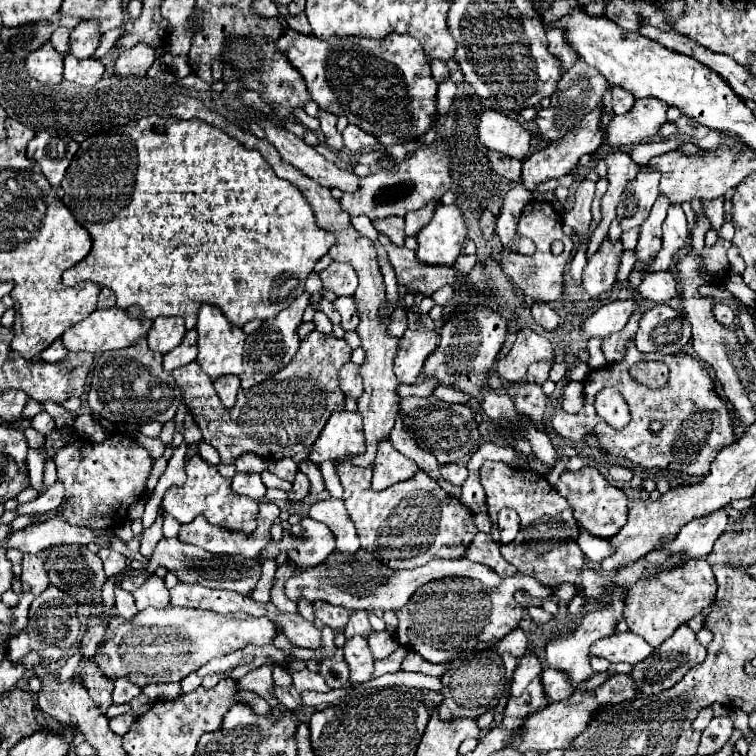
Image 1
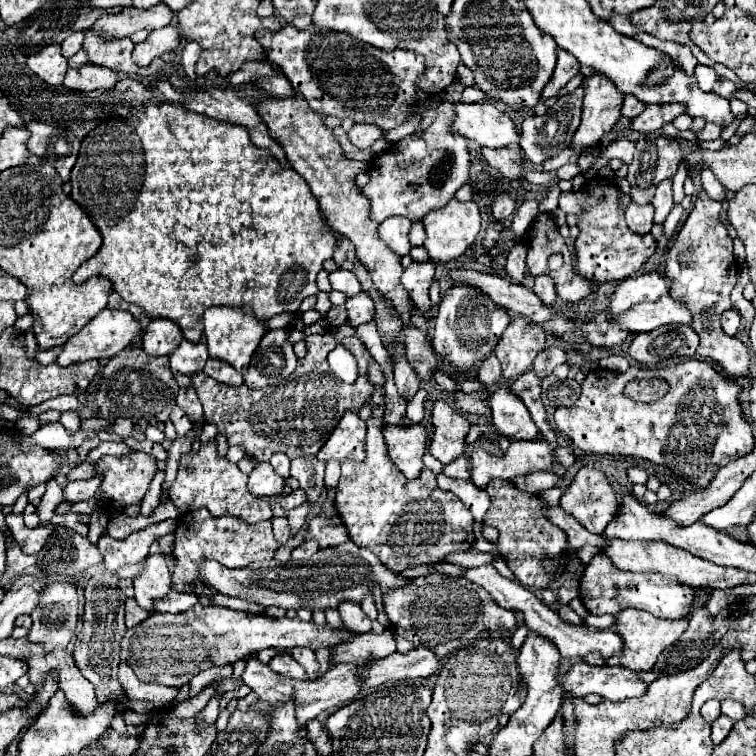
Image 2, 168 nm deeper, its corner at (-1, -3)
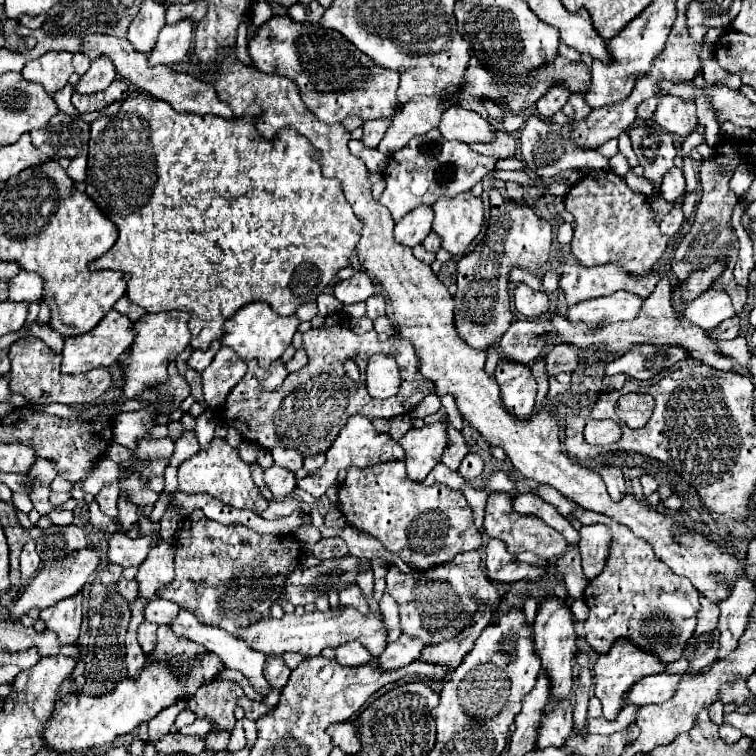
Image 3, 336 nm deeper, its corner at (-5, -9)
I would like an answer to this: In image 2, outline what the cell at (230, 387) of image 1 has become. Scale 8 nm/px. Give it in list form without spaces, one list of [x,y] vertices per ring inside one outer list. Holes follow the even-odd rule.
[[[208,358],[202,372],[206,376],[212,376],[214,380],[218,380],[222,384],[230,384],[230,386],[238,386],[244,382],[242,374],[236,368],[230,368],[230,364],[226,364],[224,360],[218,360],[218,358]]]

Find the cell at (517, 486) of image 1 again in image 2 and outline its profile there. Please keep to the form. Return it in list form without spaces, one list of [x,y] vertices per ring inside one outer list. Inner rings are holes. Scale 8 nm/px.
[[[490,480],[486,492],[492,502],[488,512],[484,514],[484,524],[498,528],[498,552],[506,558],[506,564],[516,576],[516,580],[532,588],[546,588],[552,582],[560,580],[562,576],[546,576],[546,570],[542,570],[542,560],[546,556],[558,556],[558,552],[564,550],[566,534],[550,520],[544,520],[540,512],[540,500],[528,492],[520,492],[508,480]]]

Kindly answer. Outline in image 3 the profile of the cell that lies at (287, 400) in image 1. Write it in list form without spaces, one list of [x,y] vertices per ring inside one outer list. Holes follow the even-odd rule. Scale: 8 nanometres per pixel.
[[[336,312],[326,316],[326,322],[322,328],[310,328],[304,334],[304,350],[308,354],[308,364],[300,368],[298,372],[292,372],[290,378],[284,380],[282,386],[274,390],[264,390],[256,376],[252,372],[246,372],[246,376],[234,386],[234,390],[226,396],[224,404],[220,406],[220,414],[226,426],[236,428],[240,436],[252,444],[258,444],[266,450],[272,450],[274,446],[286,446],[298,450],[304,458],[324,454],[334,438],[340,434],[342,426],[346,426],[348,418],[354,414],[362,414],[366,418],[394,418],[400,414],[406,414],[412,410],[424,396],[434,392],[434,386],[426,378],[420,376],[418,360],[414,356],[414,346],[404,340],[390,336],[390,340],[380,342],[376,332],[370,330],[366,334],[354,334],[348,326],[348,314]],[[374,354],[388,354],[398,362],[400,368],[400,390],[396,396],[386,400],[374,400],[364,382],[366,364],[368,358]],[[354,358],[360,368],[360,380],[354,382],[344,374],[344,360]]]

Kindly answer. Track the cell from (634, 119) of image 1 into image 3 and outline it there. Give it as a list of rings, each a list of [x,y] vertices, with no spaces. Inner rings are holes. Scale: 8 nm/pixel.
[[[662,96],[660,104],[654,112],[654,120],[666,132],[672,132],[678,136],[688,136],[692,132],[692,128],[698,124],[696,104],[682,102],[682,98],[674,98],[674,96]]]

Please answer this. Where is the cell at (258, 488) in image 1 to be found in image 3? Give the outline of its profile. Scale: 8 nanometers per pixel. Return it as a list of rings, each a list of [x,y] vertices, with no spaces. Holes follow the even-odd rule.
[[[272,464],[270,468],[264,470],[264,482],[266,482],[268,490],[272,492],[274,500],[284,500],[286,496],[292,494],[292,490],[296,486],[294,474],[290,470],[276,466],[276,464]]]

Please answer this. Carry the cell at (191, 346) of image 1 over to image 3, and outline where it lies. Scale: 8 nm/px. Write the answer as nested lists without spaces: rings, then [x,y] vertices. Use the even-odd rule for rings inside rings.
[[[192,350],[192,354],[190,354],[190,358],[188,358],[188,366],[192,368],[192,370],[196,370],[196,372],[204,372],[204,368],[212,362],[212,358],[214,358],[214,350],[206,350],[206,352],[202,352],[202,350]]]

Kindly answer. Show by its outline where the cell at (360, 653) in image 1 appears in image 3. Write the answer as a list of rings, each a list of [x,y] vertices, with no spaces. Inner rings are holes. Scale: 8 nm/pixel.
[[[348,642],[348,644],[342,644],[338,646],[336,650],[336,660],[342,664],[342,666],[362,666],[366,662],[370,662],[372,654],[360,644],[360,642]]]

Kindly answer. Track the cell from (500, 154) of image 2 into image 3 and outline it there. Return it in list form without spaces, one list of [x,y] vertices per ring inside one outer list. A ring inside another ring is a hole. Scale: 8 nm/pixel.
[[[500,130],[500,132],[496,134],[496,140],[494,140],[492,144],[474,144],[472,148],[474,148],[476,152],[480,152],[480,154],[494,156],[494,158],[510,158],[510,156],[516,154],[516,142],[514,142],[514,138],[512,138],[508,132],[504,132],[504,130]]]

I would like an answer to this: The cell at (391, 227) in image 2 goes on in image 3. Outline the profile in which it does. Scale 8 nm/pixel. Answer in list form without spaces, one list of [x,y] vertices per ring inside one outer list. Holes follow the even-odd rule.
[[[418,206],[410,214],[406,214],[396,226],[394,226],[394,238],[398,244],[414,248],[430,234],[434,212],[430,206]]]

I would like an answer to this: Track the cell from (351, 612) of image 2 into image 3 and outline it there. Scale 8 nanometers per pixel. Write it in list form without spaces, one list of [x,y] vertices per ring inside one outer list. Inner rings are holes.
[[[356,584],[340,594],[340,604],[344,608],[356,608],[362,614],[368,614],[368,602],[364,600],[364,596],[362,596],[362,592],[360,592],[360,588]]]

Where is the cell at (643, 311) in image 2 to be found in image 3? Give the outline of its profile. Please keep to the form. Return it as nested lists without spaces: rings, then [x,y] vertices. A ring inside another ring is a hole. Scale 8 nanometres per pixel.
[[[708,290],[696,300],[690,300],[688,304],[682,304],[676,310],[676,318],[680,322],[692,322],[700,326],[704,332],[716,328],[726,318],[734,316],[734,308],[730,298],[722,290]]]

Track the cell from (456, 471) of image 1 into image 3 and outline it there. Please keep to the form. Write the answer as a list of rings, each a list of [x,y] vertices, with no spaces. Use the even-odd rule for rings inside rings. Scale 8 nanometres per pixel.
[[[468,452],[468,454],[464,456],[460,468],[458,468],[458,474],[460,474],[464,480],[470,482],[470,480],[474,480],[474,478],[478,478],[478,476],[482,474],[482,468],[484,468],[484,460],[482,460],[478,454]]]

